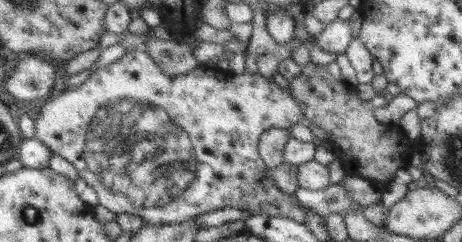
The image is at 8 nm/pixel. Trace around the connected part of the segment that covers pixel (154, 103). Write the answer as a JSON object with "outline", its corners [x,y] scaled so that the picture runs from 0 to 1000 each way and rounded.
{"outline":[[[303,194],[275,211],[251,252],[236,260],[227,281],[214,281],[197,302],[171,360],[139,372],[132,388],[97,413],[89,438],[84,479],[76,504],[76,570],[104,603],[113,628],[134,645],[165,702],[171,731],[180,736],[197,777],[203,777],[212,810],[212,843],[240,868],[249,884],[292,884],[310,901],[310,930],[340,934],[340,926],[379,926],[396,917],[433,884],[478,868],[478,860],[509,860],[528,872],[539,888],[580,884],[587,893],[610,893],[660,926],[662,893],[677,876],[675,860],[658,855],[636,802],[621,802],[595,769],[589,707],[576,694],[556,628],[558,587],[565,554],[584,529],[606,529],[626,537],[643,508],[667,508],[647,446],[643,417],[628,388],[626,372],[613,372],[593,331],[578,331],[561,298],[541,306],[535,298],[504,302],[500,289],[483,289],[470,277],[452,277],[435,264],[418,281],[405,306],[383,306],[383,314],[361,314],[344,264]]]}

